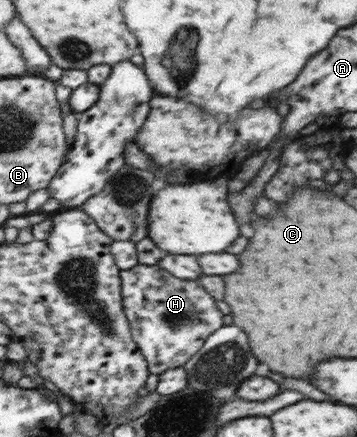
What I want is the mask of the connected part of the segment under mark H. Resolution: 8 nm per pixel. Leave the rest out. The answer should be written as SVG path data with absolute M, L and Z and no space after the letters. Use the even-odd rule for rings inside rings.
M144 264L132 270L122 271L121 278L125 313L133 328L133 338L146 355L152 374L159 376L170 369L184 367L192 356L201 352L209 337L224 327L224 314L218 310L216 300L196 280L180 280L160 266L144 266Z

